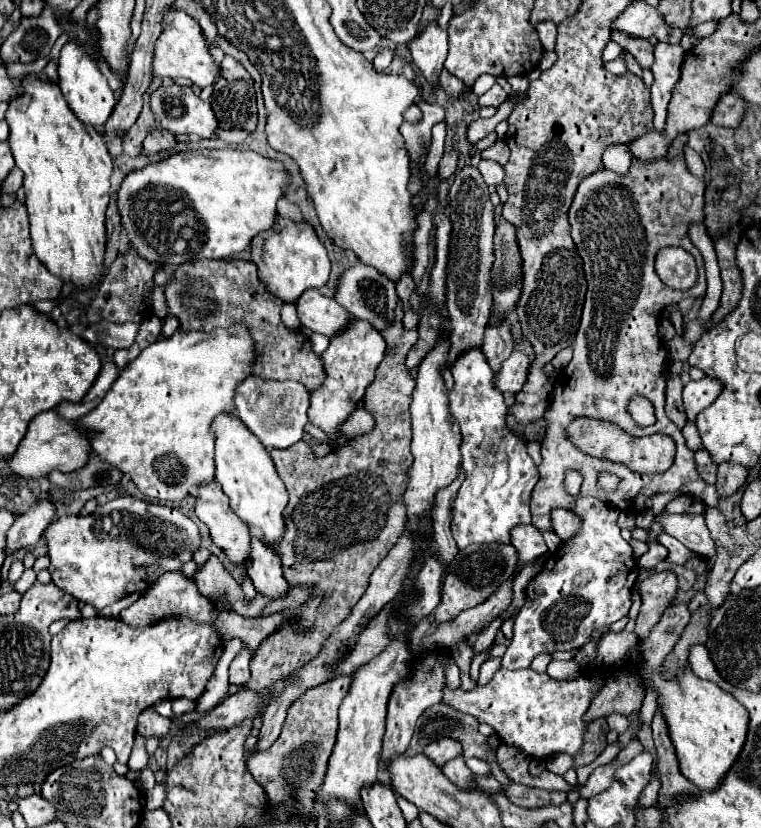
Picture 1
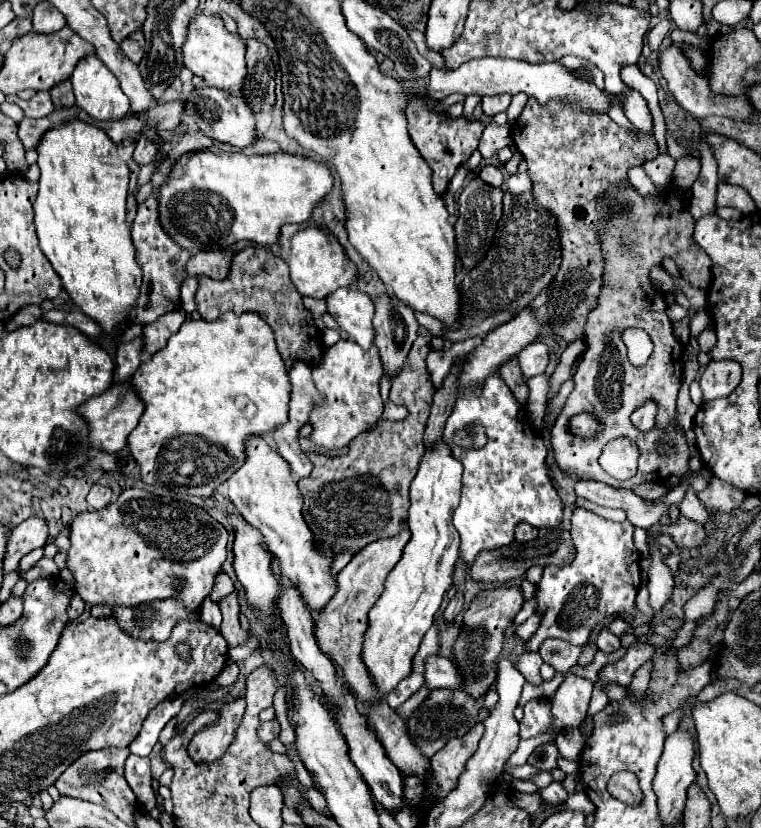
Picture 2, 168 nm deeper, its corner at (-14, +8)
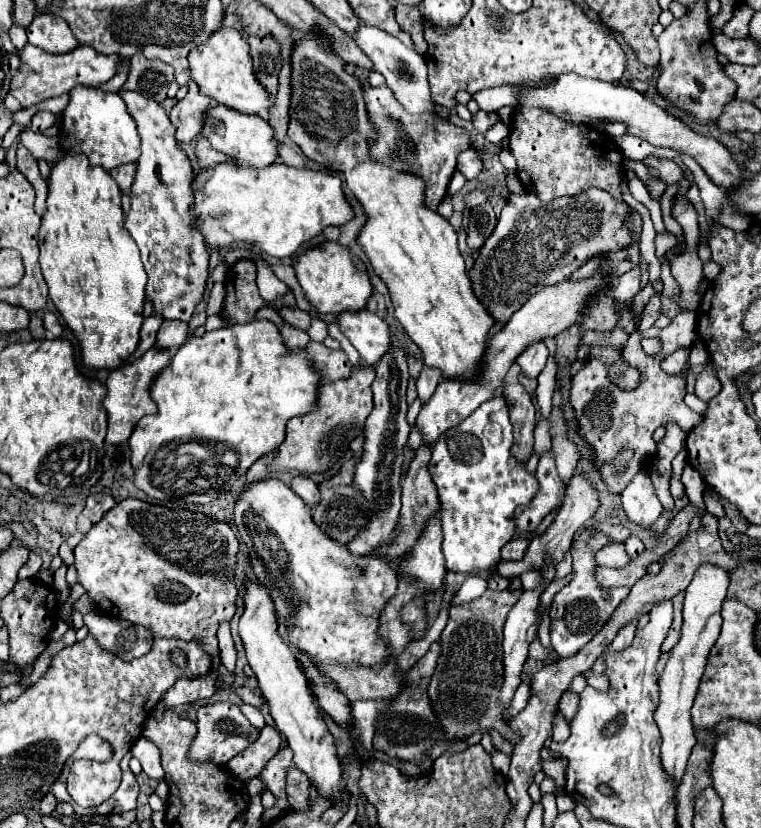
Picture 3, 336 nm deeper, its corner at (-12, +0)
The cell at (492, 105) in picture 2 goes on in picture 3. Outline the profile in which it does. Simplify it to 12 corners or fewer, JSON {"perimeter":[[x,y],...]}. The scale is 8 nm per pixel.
{"perimeter":[[478,111],[472,123],[480,133],[486,133],[496,121],[496,113]]}

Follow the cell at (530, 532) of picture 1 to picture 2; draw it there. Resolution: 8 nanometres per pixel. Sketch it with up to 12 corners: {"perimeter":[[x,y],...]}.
{"perimeter":[[520,523],[516,527],[514,539],[526,543],[538,537],[538,529]]}

